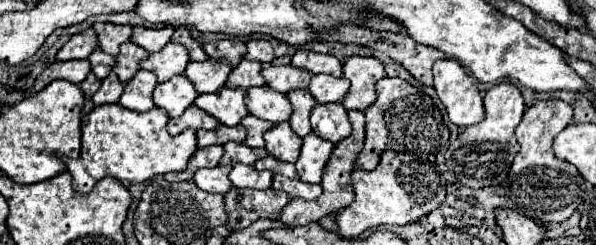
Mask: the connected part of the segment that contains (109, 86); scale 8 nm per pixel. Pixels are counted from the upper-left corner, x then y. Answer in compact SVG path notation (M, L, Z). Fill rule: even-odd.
M111 72L111 74L103 80L101 88L95 92L93 102L95 102L95 106L101 106L101 104L117 104L119 98L121 98L121 94L123 94L123 84L119 82L117 74Z

